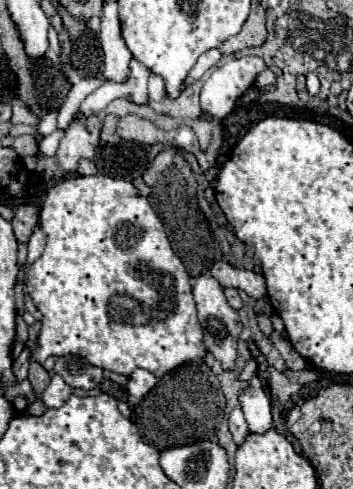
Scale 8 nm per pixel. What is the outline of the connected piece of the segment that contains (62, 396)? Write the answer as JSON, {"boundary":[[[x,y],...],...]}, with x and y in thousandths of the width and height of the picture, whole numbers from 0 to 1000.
{"boundary":[[[153,763],[153,771],[147,771],[147,796],[136,791],[136,800],[119,804],[119,820],[125,820],[130,832],[153,836],[153,832],[176,832],[198,816],[198,808],[204,808],[204,796],[193,791],[193,783],[181,783],[181,775]]]}

